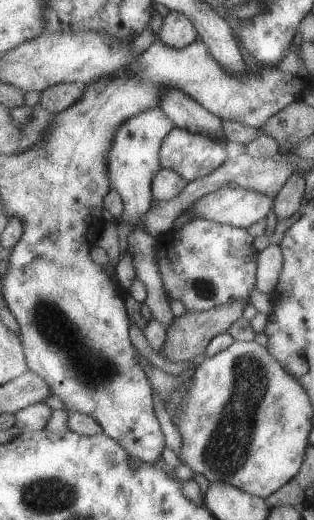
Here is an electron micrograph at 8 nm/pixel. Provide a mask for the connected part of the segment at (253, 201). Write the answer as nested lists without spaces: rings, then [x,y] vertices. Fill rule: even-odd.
[[[224,187],[199,198],[188,210],[195,212],[194,218],[246,229],[270,216],[273,200],[271,196],[244,187]]]

